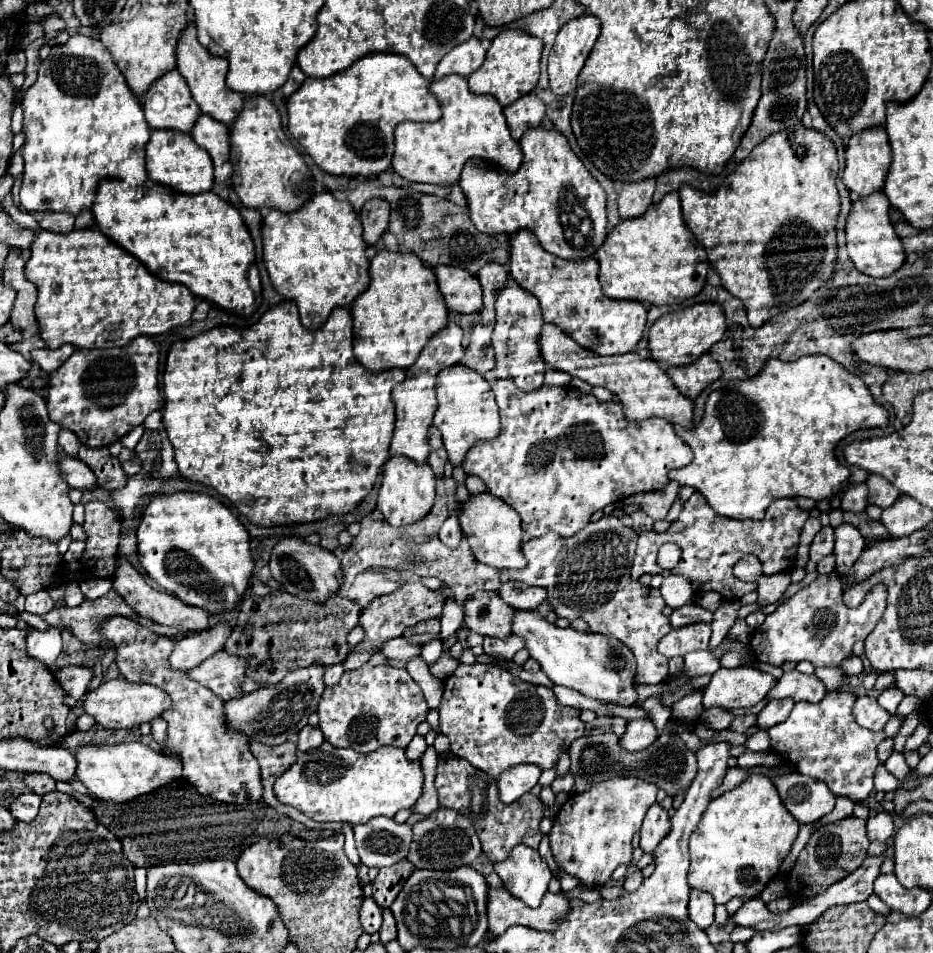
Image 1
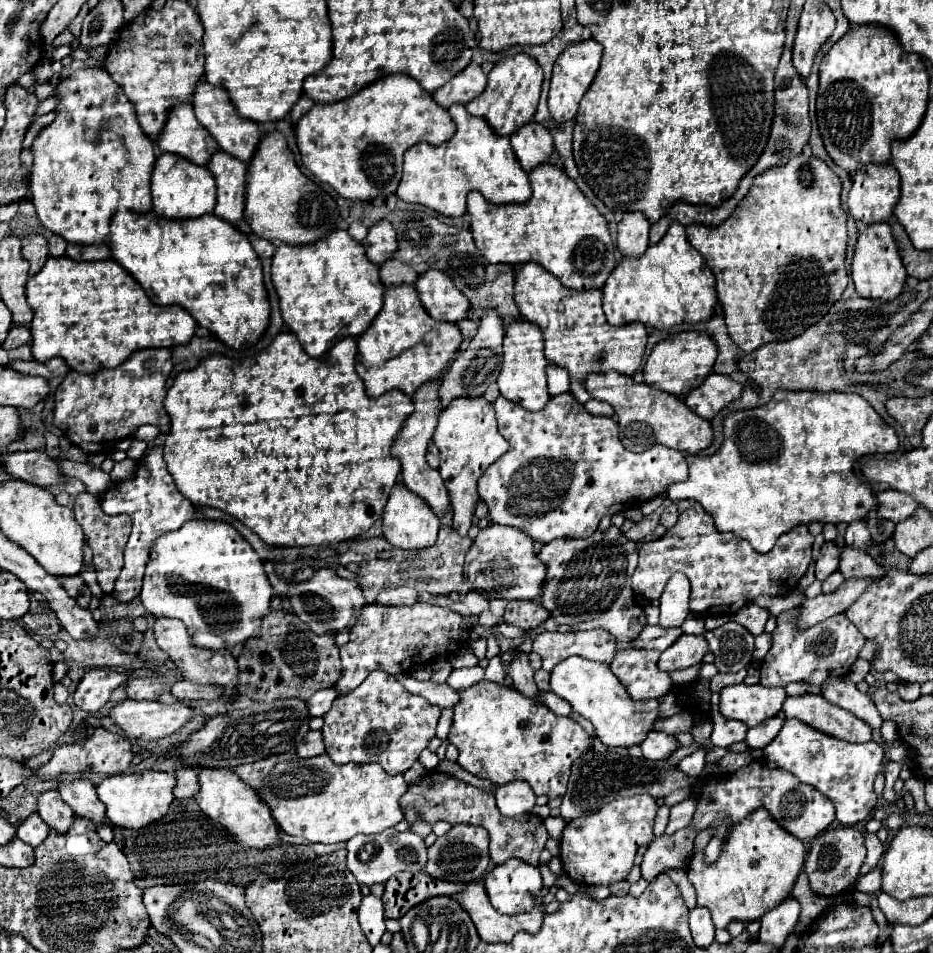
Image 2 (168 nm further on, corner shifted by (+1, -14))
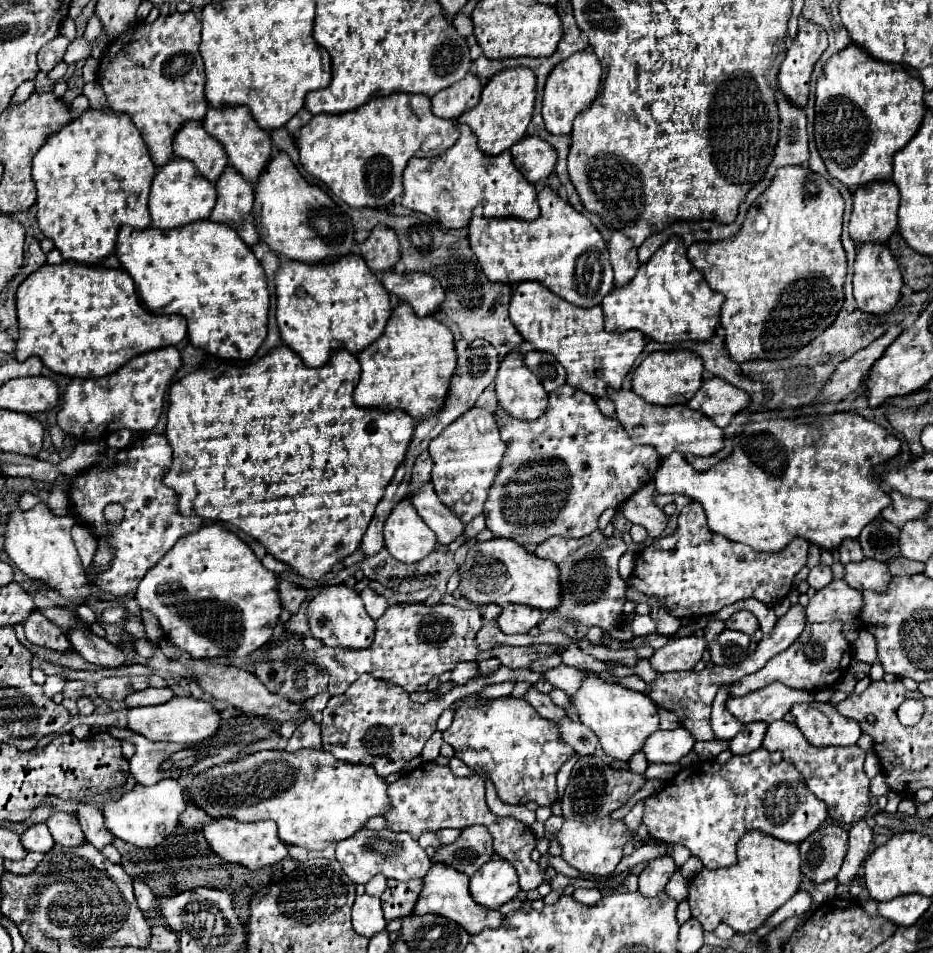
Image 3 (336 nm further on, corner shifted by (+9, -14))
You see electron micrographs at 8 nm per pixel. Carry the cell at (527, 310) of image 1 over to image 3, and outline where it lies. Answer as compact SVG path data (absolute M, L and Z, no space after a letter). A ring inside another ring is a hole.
M517 349L509 351L509 355L505 355L503 361L499 363L499 371L495 377L495 391L499 405L517 419L537 419L543 415L547 407L547 391L541 387L541 381L529 371L529 367L525 367L523 353Z

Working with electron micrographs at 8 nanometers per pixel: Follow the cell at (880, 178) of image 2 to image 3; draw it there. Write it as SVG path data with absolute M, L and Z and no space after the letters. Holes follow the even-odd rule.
M871 181L853 193L849 235L853 241L885 243L897 229L899 191L893 181Z

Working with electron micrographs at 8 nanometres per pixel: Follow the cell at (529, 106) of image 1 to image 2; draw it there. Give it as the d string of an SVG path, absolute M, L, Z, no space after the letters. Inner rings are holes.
M535 121L523 125L517 133L513 133L511 135L511 145L517 153L517 159L519 159L521 167L527 173L533 171L537 165L547 163L553 149L555 149L553 137L549 135L549 131Z

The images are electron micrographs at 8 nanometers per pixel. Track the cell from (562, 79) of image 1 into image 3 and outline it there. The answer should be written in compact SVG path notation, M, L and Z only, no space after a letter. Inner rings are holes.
M589 49L577 51L569 59L563 59L549 73L549 79L545 85L545 95L543 95L543 121L545 121L545 127L549 133L553 133L553 135L571 133L571 125L573 125L575 115L579 111L587 109L591 105L591 101L595 99L595 95L599 93L601 75L603 75L601 61Z

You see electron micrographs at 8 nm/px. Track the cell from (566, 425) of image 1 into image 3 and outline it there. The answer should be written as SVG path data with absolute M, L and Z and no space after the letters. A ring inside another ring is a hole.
M561 385L549 395L549 405L539 419L519 421L501 407L497 407L493 415L499 423L501 439L507 443L507 451L483 507L487 529L491 529L495 537L507 537L521 545L537 545L553 535L575 539L585 537L597 529L599 515L605 509L621 507L637 489L651 483L661 467L661 455L657 449L651 445L625 447L625 429L621 423L605 417L589 393L577 391L569 385Z

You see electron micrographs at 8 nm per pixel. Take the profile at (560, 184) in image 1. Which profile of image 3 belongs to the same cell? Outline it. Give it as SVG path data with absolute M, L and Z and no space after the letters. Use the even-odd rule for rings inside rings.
M551 187L537 191L541 215L533 221L515 217L471 217L469 241L489 281L539 281L565 301L591 307L613 289L613 269L607 243L597 227Z

